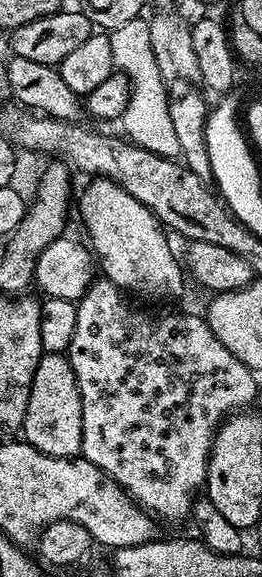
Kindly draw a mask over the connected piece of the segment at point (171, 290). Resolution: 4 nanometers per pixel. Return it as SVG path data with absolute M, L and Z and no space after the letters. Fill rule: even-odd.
M93 178L80 201L80 213L92 239L91 248L102 265L103 276L118 285L121 290L148 297L176 297L184 289L186 273L168 243L164 225L152 211L146 209L137 198L131 197L112 179Z

